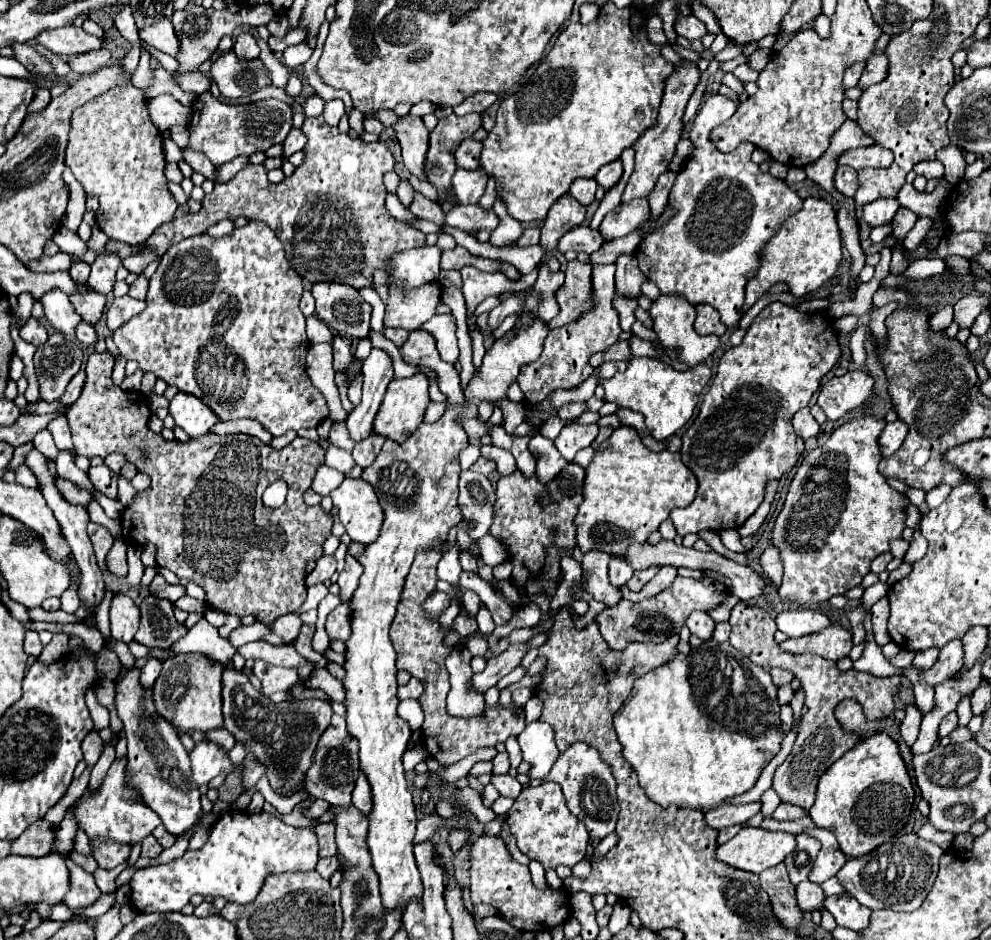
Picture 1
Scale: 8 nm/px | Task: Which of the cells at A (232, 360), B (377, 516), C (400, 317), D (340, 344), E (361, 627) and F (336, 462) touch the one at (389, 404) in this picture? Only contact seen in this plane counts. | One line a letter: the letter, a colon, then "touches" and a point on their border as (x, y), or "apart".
A: apart
B: apart
C: apart
D: apart
E: touches (407, 436)
F: apart

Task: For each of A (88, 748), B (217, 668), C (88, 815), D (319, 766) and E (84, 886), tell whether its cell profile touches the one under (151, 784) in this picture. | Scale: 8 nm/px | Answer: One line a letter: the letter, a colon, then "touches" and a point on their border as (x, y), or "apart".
A: apart
B: touches (160, 715)
C: touches (138, 792)
D: apart
E: apart

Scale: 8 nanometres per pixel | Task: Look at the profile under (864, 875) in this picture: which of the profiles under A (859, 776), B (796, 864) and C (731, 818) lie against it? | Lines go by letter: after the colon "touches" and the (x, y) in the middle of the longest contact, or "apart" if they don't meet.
A: touches (875, 848)
B: apart
C: apart

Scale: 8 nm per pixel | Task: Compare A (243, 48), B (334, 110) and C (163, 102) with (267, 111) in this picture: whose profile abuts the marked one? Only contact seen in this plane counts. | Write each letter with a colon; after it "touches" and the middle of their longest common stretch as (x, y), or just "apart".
A: apart
B: apart
C: touches (191, 116)

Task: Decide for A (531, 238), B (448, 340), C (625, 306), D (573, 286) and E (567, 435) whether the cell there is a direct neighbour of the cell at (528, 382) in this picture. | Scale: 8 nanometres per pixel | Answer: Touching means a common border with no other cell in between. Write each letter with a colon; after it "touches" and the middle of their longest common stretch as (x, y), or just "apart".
A: apart
B: apart
C: touches (617, 313)
D: touches (586, 309)
E: apart

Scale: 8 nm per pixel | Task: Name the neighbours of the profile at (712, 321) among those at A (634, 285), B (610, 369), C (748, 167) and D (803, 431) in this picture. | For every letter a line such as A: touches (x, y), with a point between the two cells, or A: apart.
A: apart
B: apart
C: touches (716, 310)
D: apart

